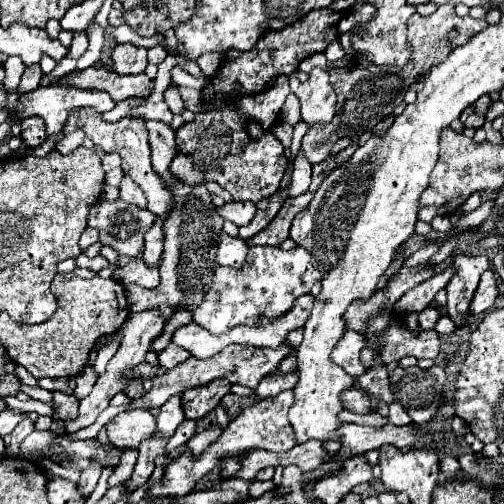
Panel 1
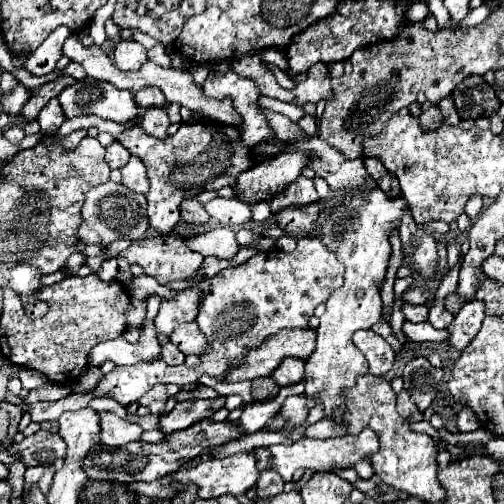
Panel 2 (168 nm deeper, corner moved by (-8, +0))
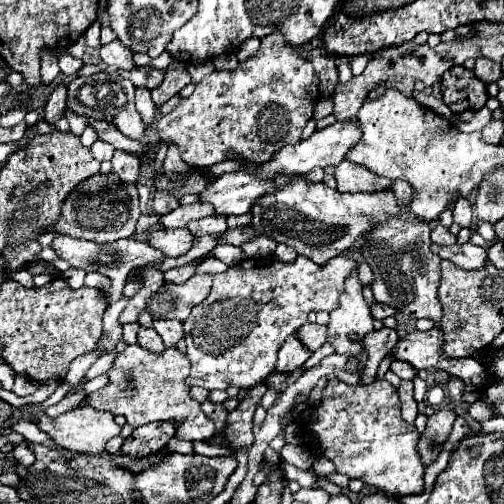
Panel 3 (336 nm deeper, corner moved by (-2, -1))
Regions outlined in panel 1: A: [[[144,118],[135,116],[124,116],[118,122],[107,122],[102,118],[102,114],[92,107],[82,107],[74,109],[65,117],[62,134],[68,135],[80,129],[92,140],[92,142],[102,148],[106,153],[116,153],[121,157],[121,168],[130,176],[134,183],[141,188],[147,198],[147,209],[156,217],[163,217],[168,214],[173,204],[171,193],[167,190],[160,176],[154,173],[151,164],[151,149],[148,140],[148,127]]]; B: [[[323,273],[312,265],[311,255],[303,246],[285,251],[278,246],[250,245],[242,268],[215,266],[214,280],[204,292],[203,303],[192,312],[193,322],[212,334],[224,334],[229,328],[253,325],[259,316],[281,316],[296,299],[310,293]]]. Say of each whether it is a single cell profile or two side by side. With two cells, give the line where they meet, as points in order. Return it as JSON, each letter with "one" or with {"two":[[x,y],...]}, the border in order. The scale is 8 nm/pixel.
{"A":"one","B":"one"}

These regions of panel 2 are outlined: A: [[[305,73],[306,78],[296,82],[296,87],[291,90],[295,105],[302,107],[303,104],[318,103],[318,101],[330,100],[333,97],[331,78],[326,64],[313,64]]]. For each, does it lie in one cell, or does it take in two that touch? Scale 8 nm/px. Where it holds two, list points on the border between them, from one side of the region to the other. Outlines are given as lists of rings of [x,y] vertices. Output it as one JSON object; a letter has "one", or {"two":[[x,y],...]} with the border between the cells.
{"A":"one"}

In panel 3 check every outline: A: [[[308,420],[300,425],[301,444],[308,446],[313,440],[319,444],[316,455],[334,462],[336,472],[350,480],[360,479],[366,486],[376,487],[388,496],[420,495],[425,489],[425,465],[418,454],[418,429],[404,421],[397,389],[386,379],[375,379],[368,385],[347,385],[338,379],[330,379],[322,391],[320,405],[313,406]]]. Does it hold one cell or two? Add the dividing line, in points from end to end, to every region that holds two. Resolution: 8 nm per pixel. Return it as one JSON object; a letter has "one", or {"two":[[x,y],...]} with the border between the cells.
{"A":"one"}

